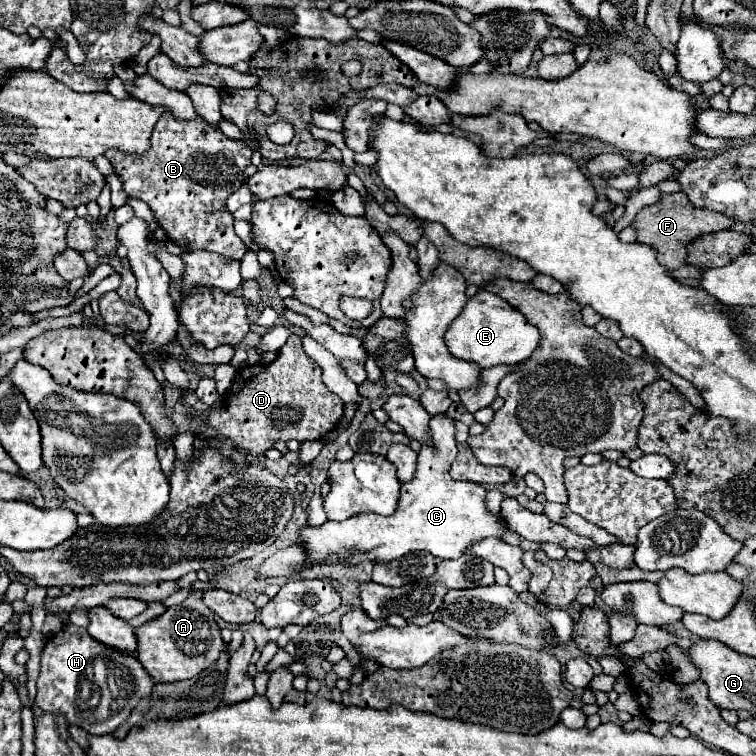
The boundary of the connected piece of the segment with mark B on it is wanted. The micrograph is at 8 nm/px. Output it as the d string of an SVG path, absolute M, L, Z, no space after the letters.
M168 111L158 119L150 141L152 147L146 155L130 155L130 153L120 153L116 149L104 153L104 157L114 167L114 173L120 177L122 189L128 193L128 197L136 197L148 203L160 227L184 251L214 251L228 259L242 259L248 249L242 243L242 239L238 239L238 235L234 233L232 227L234 217L226 209L226 199L242 187L246 179L244 169L250 165L252 151L242 141L228 139L220 129L210 127L200 117L182 121L174 119L174 115L168 115Z

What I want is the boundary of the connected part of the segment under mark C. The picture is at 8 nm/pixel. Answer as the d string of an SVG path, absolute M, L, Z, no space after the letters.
M436 415L430 419L430 431L434 447L422 445L414 479L402 485L394 515L360 513L342 523L326 521L320 527L302 527L298 537L308 555L304 567L326 563L352 567L364 561L388 563L416 551L428 551L436 559L458 559L474 541L502 535L506 525L498 515L486 511L486 489L478 483L454 481L448 473L456 459L454 421L448 415Z

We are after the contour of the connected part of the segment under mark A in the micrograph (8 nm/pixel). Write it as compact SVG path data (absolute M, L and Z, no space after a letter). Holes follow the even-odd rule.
M202 593L198 597L190 595L182 605L166 609L160 617L140 625L136 629L138 639L138 661L148 671L154 683L172 683L196 677L200 671L208 669L220 657L224 641L220 637L220 627L214 619L214 613L204 605ZM204 655L212 655L208 661Z

